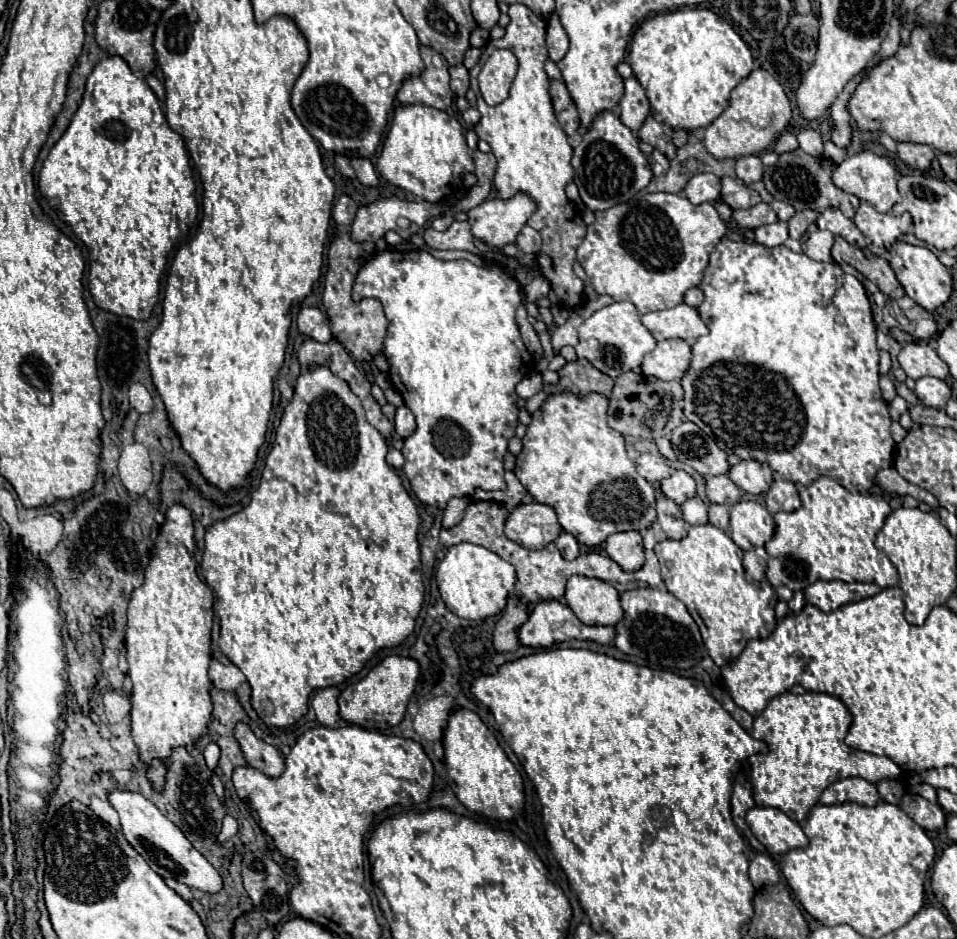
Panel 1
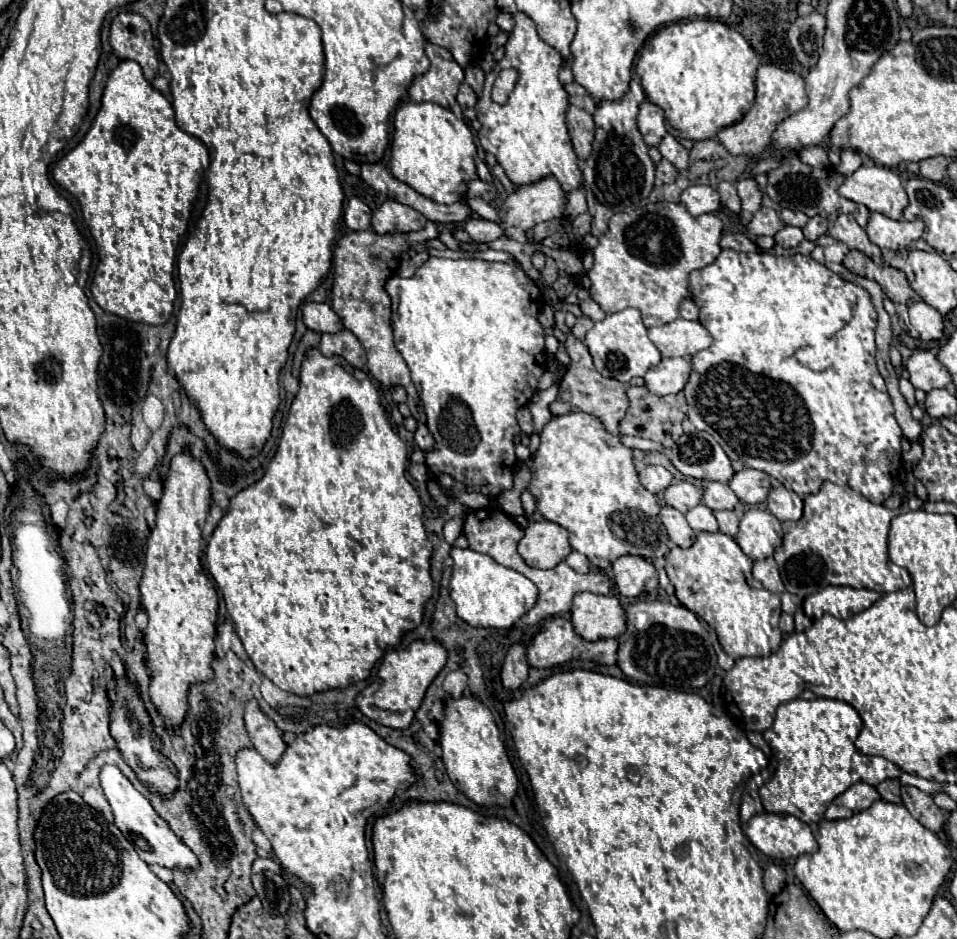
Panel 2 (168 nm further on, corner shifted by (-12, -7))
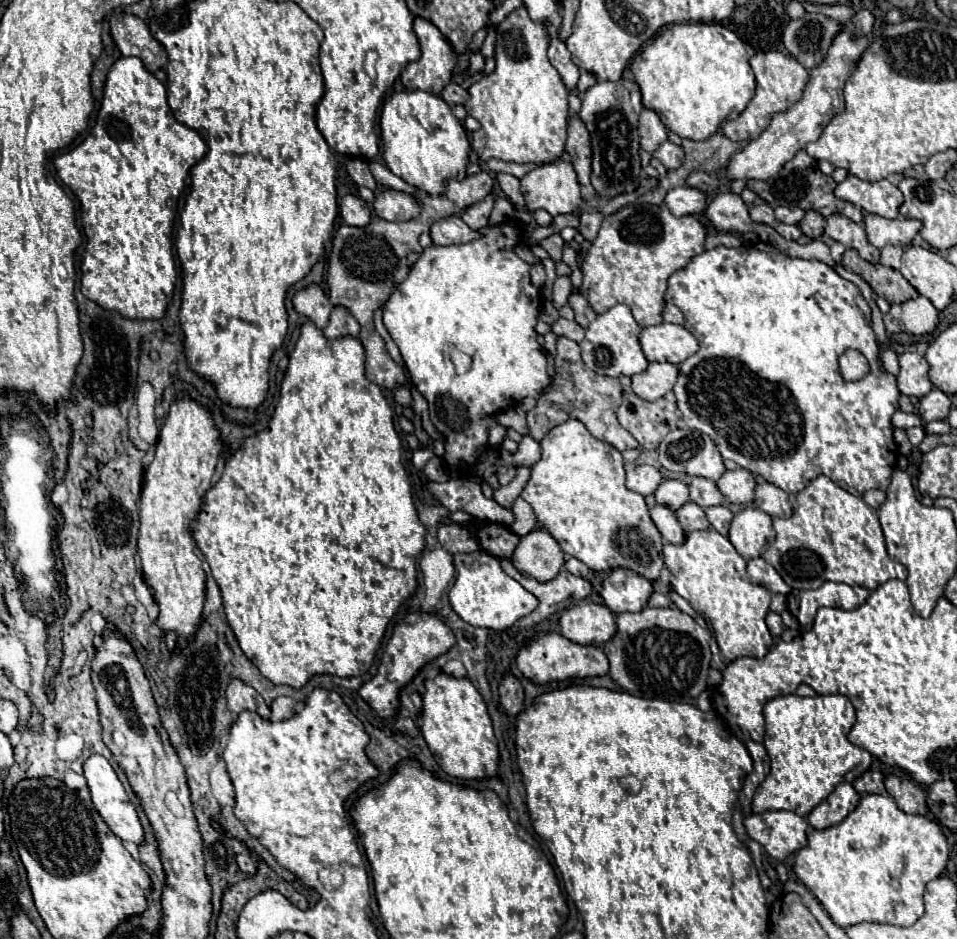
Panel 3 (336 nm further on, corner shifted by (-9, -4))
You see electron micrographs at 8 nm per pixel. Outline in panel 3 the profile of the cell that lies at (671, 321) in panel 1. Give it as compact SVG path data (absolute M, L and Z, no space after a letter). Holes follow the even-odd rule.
M661 322L641 330L641 348L647 360L681 364L685 358L693 356L699 348L697 338L683 324Z

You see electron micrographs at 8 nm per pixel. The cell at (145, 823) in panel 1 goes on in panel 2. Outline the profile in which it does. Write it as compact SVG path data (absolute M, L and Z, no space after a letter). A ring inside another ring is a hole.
M104 765L100 769L100 785L104 789L106 801L110 803L110 809L114 815L114 825L122 831L122 835L132 843L136 853L146 863L158 863L168 869L198 867L198 859L194 857L194 853L184 843L180 843L180 839L176 839L176 835L172 835L168 823L162 817L158 817L158 813L152 809L148 799L140 791L134 789L134 785L122 775L122 771L118 767Z

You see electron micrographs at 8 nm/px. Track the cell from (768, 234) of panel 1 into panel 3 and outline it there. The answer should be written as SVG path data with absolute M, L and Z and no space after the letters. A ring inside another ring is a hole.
M779 224L777 232L785 238L785 240L797 240L801 236L799 226L791 226L791 224Z

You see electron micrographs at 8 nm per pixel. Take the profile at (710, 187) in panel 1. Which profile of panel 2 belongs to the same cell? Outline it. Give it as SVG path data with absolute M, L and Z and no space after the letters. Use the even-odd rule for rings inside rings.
M690 185L682 191L680 203L688 209L690 215L698 217L704 213L714 213L720 207L720 195L714 187L708 185Z

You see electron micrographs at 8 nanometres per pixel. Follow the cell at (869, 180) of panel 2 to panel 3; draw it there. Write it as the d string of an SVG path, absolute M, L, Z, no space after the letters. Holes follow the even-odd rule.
M847 176L841 184L837 184L835 196L883 218L897 218L899 206L903 204L901 190L887 178L869 182L857 176Z

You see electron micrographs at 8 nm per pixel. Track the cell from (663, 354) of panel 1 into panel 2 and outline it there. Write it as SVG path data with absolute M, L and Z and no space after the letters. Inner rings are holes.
M662 359L644 375L644 385L654 395L674 395L680 393L690 375L688 359Z

